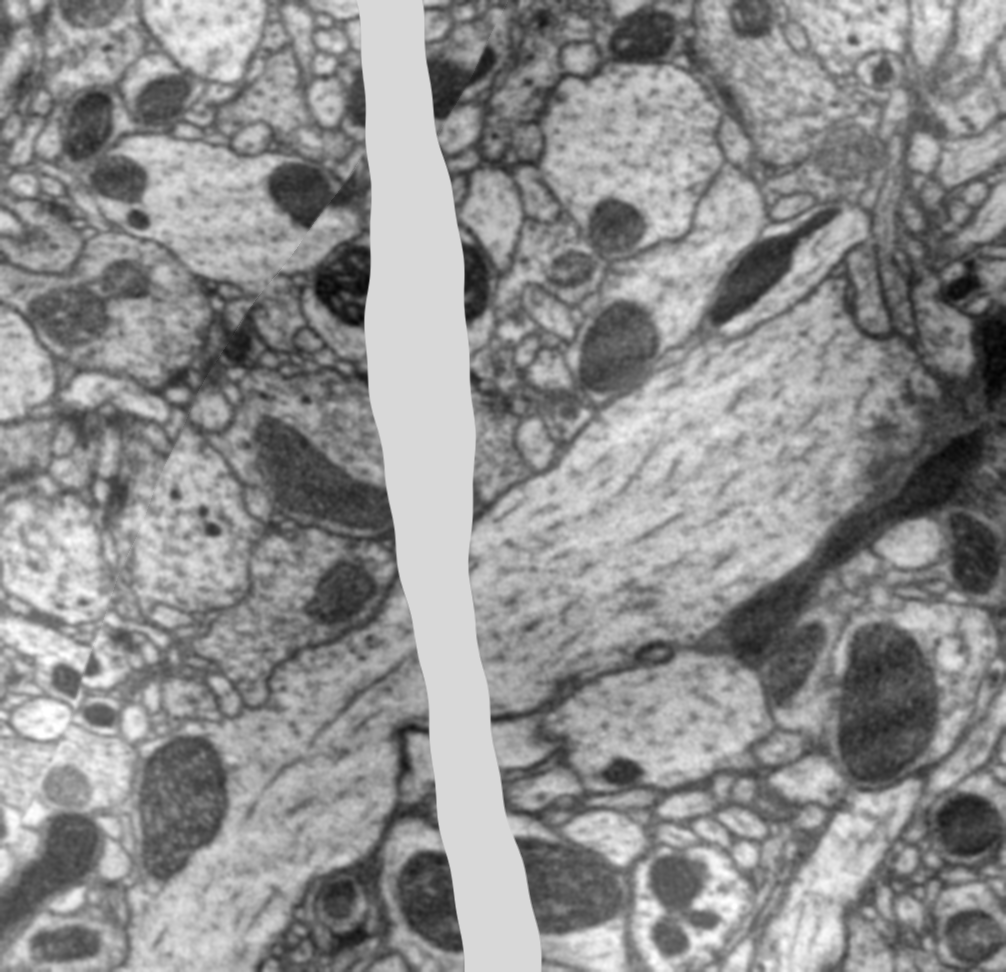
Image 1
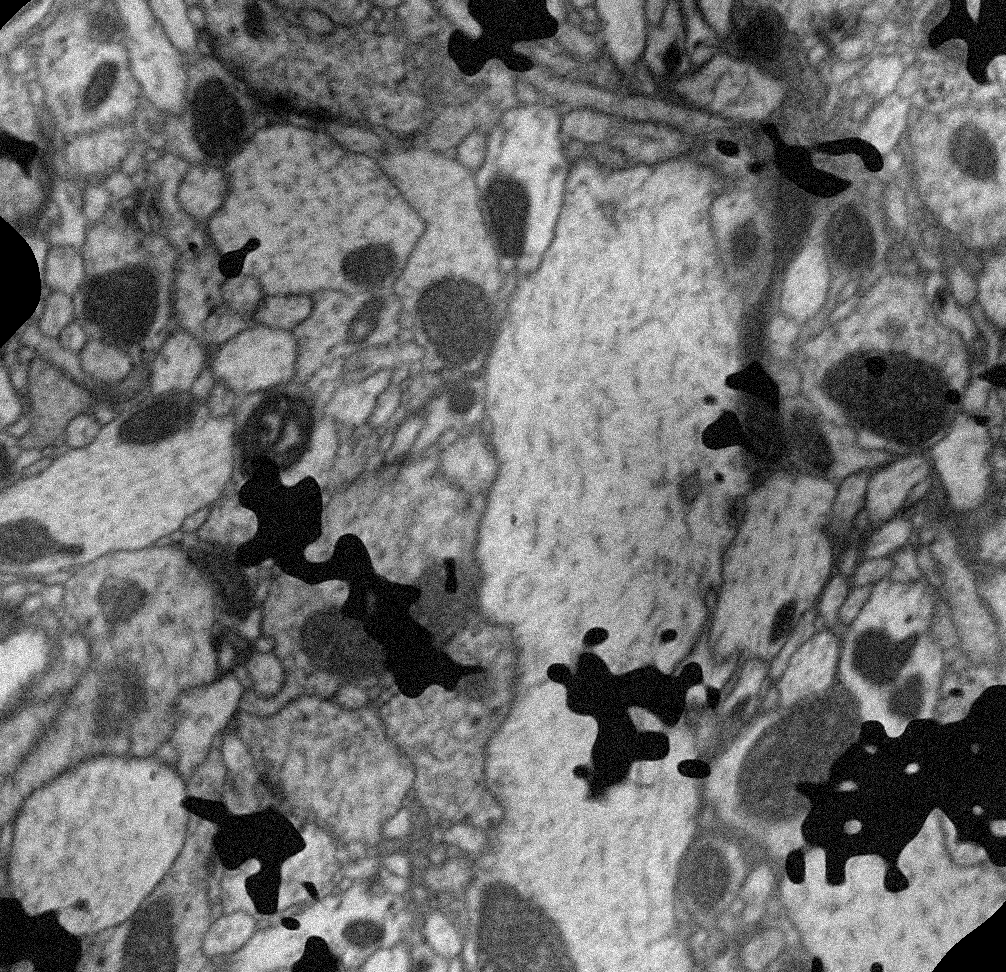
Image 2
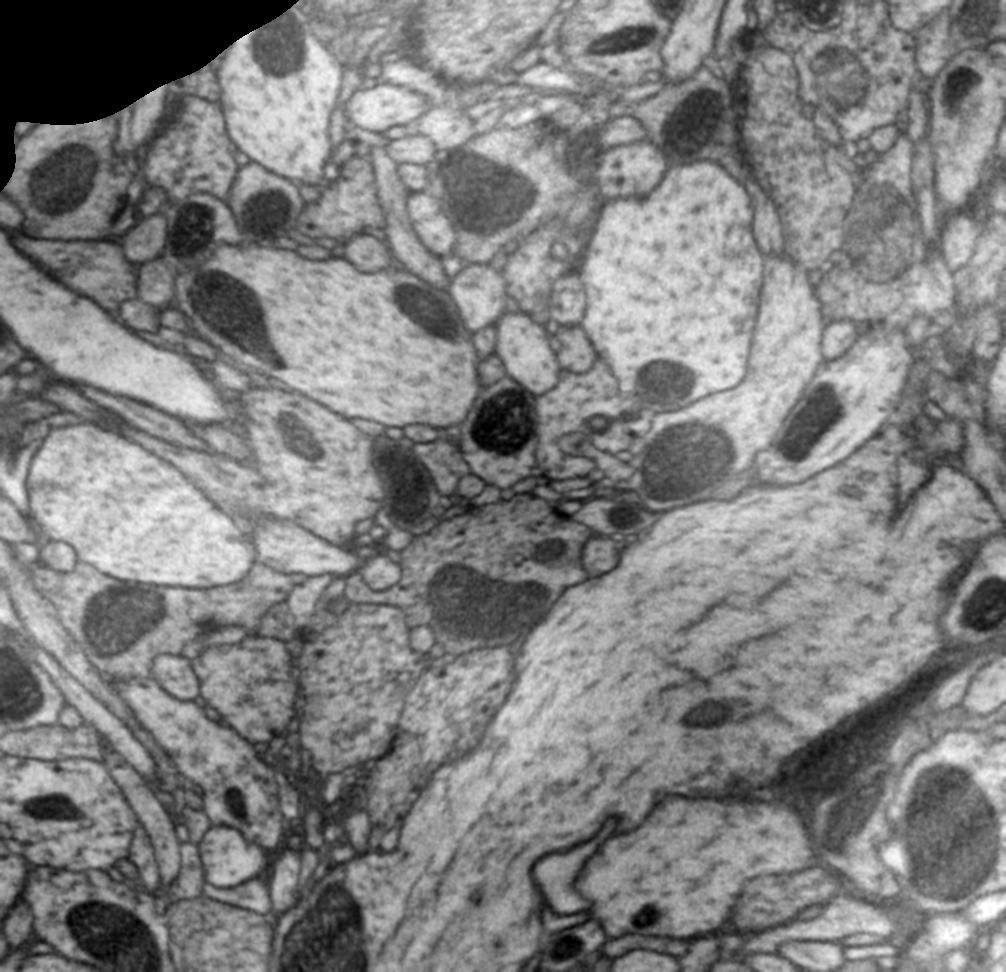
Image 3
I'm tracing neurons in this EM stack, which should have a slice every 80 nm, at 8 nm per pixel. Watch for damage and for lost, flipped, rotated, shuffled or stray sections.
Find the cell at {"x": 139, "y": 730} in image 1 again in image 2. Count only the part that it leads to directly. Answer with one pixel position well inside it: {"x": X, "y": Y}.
{"x": 442, "y": 936}

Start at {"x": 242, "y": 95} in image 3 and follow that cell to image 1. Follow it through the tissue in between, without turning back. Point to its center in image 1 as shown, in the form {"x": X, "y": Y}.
{"x": 205, "y": 3}

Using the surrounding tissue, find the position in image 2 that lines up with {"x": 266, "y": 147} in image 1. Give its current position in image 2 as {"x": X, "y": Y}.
{"x": 96, "y": 430}

